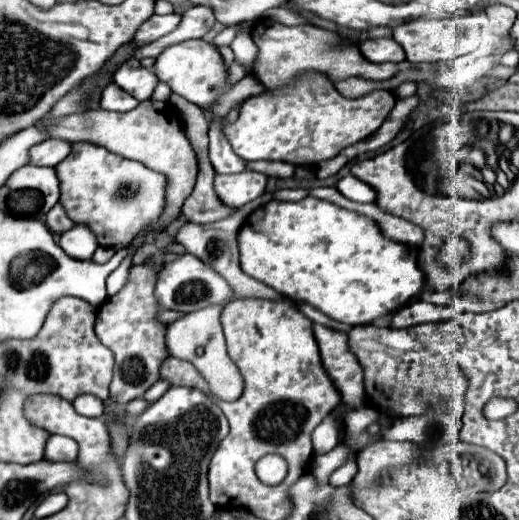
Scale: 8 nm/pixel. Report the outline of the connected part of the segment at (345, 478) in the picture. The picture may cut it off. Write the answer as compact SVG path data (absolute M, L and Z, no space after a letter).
M353 450L353 458L351 462L345 462L345 466L339 466L337 470L333 470L333 474L329 476L329 482L333 486L343 486L349 484L357 474L357 464L355 464L355 450Z

